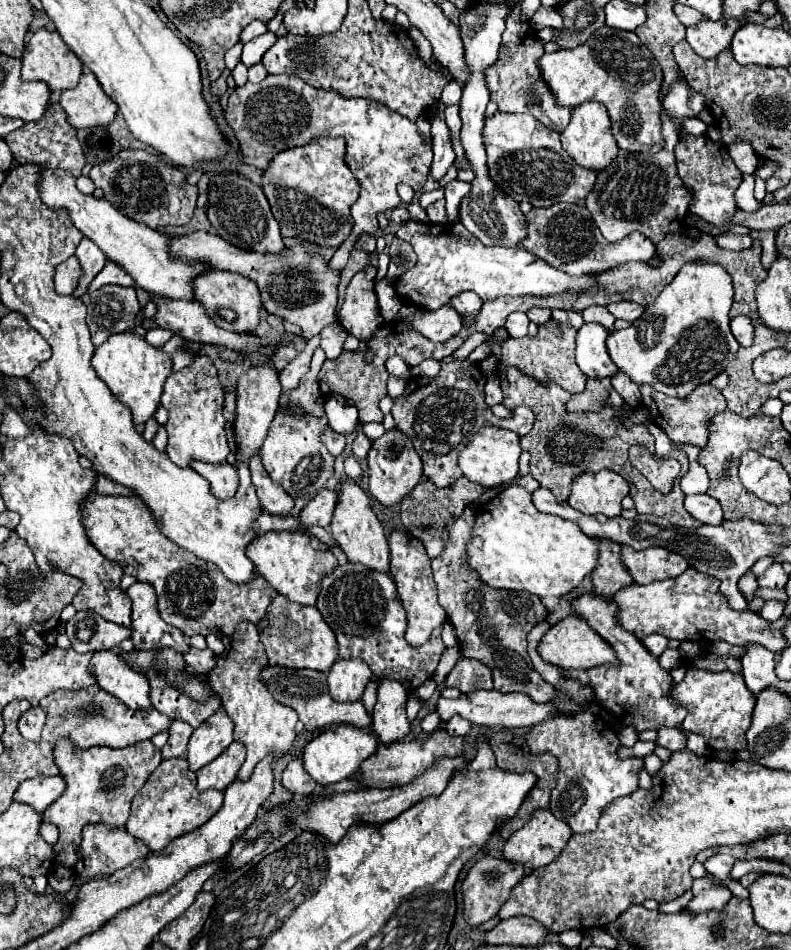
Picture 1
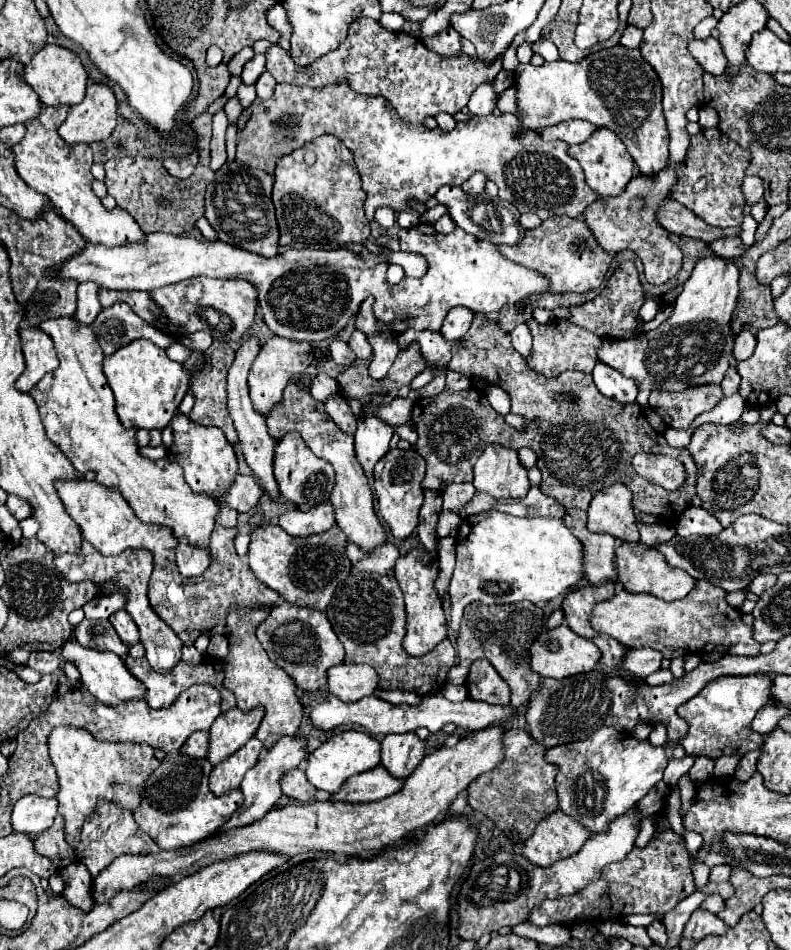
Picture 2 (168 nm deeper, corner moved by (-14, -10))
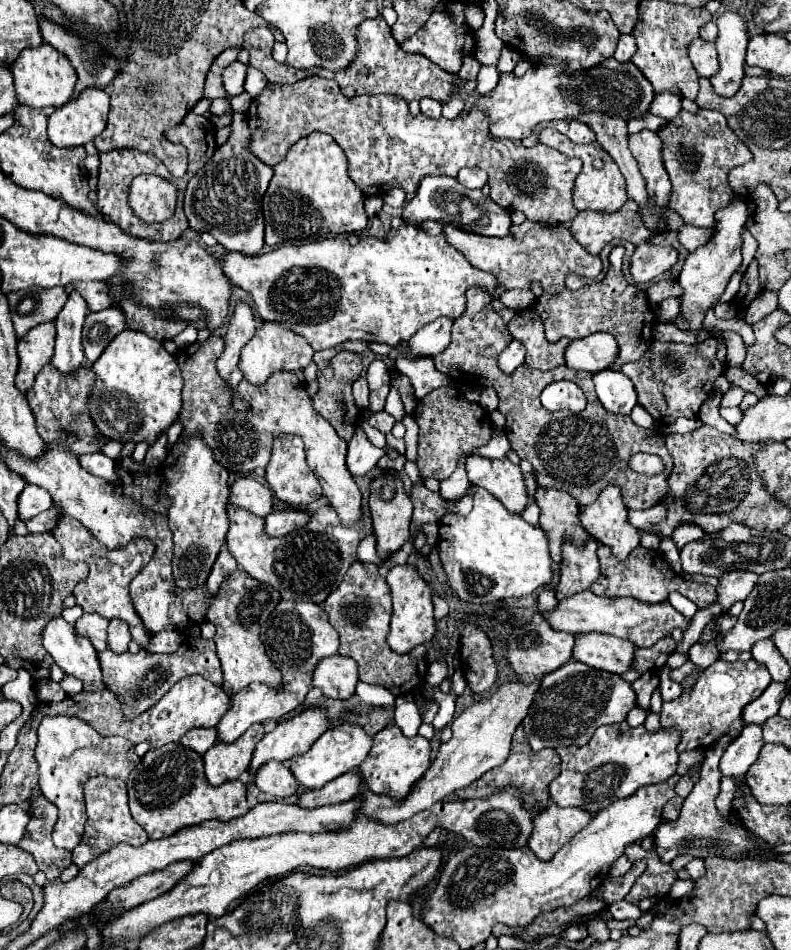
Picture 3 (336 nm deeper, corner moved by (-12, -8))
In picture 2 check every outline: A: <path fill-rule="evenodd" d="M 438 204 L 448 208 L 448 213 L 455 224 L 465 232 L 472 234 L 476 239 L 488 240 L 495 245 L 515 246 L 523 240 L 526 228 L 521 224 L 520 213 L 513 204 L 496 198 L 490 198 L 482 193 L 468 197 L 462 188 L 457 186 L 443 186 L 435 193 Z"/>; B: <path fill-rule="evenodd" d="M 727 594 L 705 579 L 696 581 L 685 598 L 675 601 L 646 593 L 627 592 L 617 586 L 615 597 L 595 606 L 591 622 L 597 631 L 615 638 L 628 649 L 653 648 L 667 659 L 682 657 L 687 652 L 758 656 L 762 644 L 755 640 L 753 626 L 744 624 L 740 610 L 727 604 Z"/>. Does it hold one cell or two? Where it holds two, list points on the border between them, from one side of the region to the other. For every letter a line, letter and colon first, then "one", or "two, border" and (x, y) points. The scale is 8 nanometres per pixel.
A: one
B: one

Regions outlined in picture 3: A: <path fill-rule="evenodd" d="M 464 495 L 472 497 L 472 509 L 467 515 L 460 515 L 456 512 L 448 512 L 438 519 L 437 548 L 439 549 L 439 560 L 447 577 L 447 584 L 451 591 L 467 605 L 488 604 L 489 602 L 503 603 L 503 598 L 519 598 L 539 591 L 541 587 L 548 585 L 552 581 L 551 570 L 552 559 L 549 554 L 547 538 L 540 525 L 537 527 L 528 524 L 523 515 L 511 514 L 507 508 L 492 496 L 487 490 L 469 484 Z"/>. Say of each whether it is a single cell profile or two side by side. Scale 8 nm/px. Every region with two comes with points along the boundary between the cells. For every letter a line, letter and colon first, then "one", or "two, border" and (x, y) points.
A: one

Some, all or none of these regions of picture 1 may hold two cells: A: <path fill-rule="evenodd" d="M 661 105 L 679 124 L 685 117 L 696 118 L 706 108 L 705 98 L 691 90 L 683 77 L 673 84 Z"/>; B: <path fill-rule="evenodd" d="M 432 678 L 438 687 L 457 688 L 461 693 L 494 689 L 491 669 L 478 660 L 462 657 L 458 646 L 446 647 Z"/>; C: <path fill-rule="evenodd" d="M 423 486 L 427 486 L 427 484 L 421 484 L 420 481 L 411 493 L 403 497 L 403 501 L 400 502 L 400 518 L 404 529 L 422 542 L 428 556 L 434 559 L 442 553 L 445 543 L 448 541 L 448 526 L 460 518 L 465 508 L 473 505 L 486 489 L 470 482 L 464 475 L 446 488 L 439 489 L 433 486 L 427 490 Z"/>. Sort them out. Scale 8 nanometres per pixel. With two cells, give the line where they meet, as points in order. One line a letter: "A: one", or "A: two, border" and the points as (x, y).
A: one
B: two, border (462, 657), (448, 672), (444, 685)
C: one

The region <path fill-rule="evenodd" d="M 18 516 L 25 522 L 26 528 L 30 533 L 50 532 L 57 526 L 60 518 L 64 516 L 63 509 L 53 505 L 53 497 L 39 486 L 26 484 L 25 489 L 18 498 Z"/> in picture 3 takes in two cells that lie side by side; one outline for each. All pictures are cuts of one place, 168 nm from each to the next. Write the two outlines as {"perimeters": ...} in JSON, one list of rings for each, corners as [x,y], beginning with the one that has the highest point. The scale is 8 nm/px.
{"perimeters":[[[[26,484],[25,489],[18,498],[18,516],[21,521],[26,522],[49,510],[53,505],[53,497],[39,486]]],[[[54,505],[51,506],[49,510],[45,510],[45,512],[41,512],[41,514],[37,514],[37,516],[27,520],[25,522],[26,528],[30,531],[30,533],[51,533],[53,528],[57,526],[62,516],[64,516],[63,509],[57,505]]]]}

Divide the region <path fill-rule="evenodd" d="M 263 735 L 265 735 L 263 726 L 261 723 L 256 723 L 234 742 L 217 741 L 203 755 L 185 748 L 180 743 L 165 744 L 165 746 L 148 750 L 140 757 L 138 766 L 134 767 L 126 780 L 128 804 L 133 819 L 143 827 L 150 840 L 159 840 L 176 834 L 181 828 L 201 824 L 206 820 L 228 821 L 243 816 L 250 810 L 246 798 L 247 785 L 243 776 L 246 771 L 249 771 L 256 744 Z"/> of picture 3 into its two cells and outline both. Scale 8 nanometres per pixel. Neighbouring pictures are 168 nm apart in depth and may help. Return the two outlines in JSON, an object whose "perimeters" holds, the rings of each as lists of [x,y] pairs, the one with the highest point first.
{"perimeters":[[[[261,723],[251,725],[234,742],[217,741],[202,755],[204,773],[212,786],[221,785],[229,780],[243,778],[249,771],[256,744],[265,735]]],[[[180,743],[165,744],[165,746],[148,750],[145,755],[140,757],[138,766],[134,767],[126,780],[130,812],[138,825],[143,827],[150,840],[166,838],[166,836],[176,834],[177,830],[181,830],[181,828],[201,824],[206,820],[228,821],[243,816],[250,810],[246,798],[246,788],[245,778],[240,777],[217,786],[209,784],[204,773],[202,755],[190,748],[185,748]]]]}

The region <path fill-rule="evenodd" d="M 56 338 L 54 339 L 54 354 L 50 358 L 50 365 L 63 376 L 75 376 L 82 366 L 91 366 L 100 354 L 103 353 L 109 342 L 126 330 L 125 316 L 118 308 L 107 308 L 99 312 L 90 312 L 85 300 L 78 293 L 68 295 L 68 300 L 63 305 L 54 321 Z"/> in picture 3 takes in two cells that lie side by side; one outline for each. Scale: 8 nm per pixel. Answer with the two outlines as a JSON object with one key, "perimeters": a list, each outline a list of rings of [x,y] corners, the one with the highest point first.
{"perimeters":[[[[71,293],[54,321],[56,338],[50,365],[63,376],[75,376],[85,366],[82,326],[89,313],[85,300],[78,293]]],[[[118,308],[90,312],[82,326],[85,364],[91,366],[122,330],[126,330],[125,316]]]]}

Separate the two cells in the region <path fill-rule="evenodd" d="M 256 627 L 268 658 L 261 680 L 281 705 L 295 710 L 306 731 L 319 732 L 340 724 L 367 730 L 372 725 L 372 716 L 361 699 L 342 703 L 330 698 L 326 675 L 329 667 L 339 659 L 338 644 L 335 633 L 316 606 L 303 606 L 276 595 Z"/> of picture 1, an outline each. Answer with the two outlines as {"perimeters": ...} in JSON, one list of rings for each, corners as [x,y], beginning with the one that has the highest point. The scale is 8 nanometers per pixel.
{"perimeters":[[[[276,595],[266,609],[265,617],[256,627],[270,666],[327,672],[339,659],[335,633],[326,624],[316,606],[303,606]]],[[[282,666],[264,667],[261,680],[266,690],[273,695],[281,705],[295,710],[298,720],[303,722],[306,731],[319,732],[330,725],[350,724],[362,730],[372,725],[372,716],[365,709],[360,700],[350,702],[337,702],[332,700],[327,686],[327,672],[310,669],[292,669]]]]}

